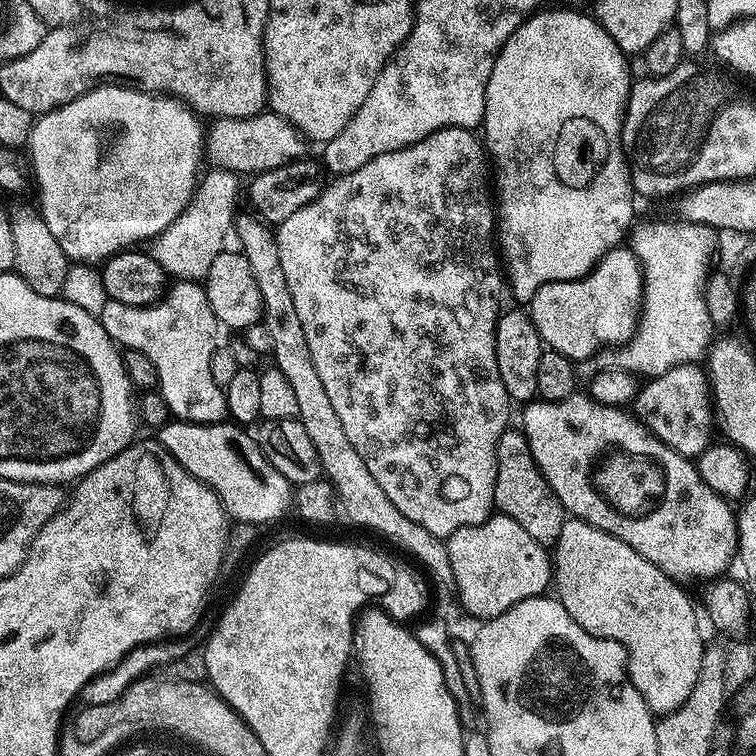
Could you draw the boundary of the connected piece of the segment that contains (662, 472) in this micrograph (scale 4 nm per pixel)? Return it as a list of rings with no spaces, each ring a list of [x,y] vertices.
[[[577,394],[558,402],[550,402],[549,400],[532,402],[523,409],[523,412],[522,431],[528,440],[530,454],[534,454],[534,462],[540,468],[540,472],[546,478],[548,485],[552,487],[553,494],[562,502],[565,513],[569,517],[585,520],[590,522],[590,526],[598,526],[598,530],[606,530],[606,534],[614,534],[614,538],[618,538],[622,542],[626,542],[626,546],[638,550],[638,554],[642,554],[642,558],[646,558],[646,562],[654,562],[654,566],[658,566],[658,570],[662,570],[677,582],[685,582],[684,580],[711,582],[723,577],[727,573],[724,571],[728,567],[733,567],[734,557],[737,555],[737,513],[734,511],[733,505],[725,497],[719,496],[714,490],[710,490],[710,486],[706,486],[706,482],[700,476],[700,471],[696,469],[695,463],[689,457],[678,454],[673,448],[666,446],[666,442],[659,440],[641,420],[636,419],[631,411],[599,404],[587,394]]]

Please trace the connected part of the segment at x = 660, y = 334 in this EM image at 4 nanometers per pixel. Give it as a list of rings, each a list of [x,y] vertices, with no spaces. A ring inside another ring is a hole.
[[[648,220],[645,224],[637,223],[630,232],[630,250],[640,264],[643,277],[642,307],[638,312],[638,323],[630,345],[632,344],[633,350],[636,351],[635,371],[640,374],[645,372],[645,377],[648,378],[660,376],[676,364],[695,364],[703,361],[709,355],[710,345],[714,340],[714,325],[704,301],[704,284],[710,275],[708,259],[712,260],[717,251],[717,233],[705,224],[679,223]]]

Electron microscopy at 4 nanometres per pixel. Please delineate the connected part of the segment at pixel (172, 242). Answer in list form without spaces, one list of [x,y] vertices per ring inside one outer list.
[[[212,168],[208,173],[201,175],[198,180],[198,187],[194,193],[191,204],[185,208],[181,216],[166,230],[162,230],[147,241],[146,251],[154,258],[154,262],[163,264],[164,271],[173,281],[191,280],[202,282],[206,274],[210,274],[210,266],[214,258],[218,258],[220,252],[225,251],[227,240],[230,240],[230,233],[234,228],[234,221],[238,215],[236,199],[242,196],[241,177],[235,172],[227,172],[224,168]]]

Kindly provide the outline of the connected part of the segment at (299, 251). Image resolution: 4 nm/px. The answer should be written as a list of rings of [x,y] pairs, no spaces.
[[[443,128],[422,138],[417,144],[411,144],[402,150],[378,154],[373,160],[366,162],[366,166],[358,166],[358,170],[345,176],[336,176],[333,181],[333,184],[331,181],[325,187],[318,198],[314,198],[309,204],[302,206],[302,210],[294,210],[294,214],[290,214],[290,218],[286,218],[275,229],[278,255],[282,258],[282,270],[286,274],[286,283],[290,286],[294,307],[298,309],[298,318],[302,321],[302,331],[306,334],[306,346],[310,346],[310,358],[314,358],[314,370],[318,370],[318,379],[322,381],[322,386],[326,389],[327,396],[330,397],[330,402],[334,406],[334,414],[338,414],[339,420],[342,421],[342,426],[346,430],[346,438],[350,438],[350,446],[354,446],[354,450],[358,450],[362,462],[366,462],[366,470],[370,470],[370,474],[374,474],[374,479],[378,482],[378,486],[382,486],[386,498],[390,498],[390,502],[394,502],[394,506],[398,506],[398,510],[402,510],[402,514],[406,514],[406,518],[410,518],[410,522],[418,522],[418,526],[430,530],[430,534],[447,538],[454,534],[454,530],[466,526],[478,526],[493,515],[496,447],[498,446],[498,438],[502,438],[502,434],[510,426],[510,420],[508,420],[510,401],[506,394],[506,386],[502,386],[502,374],[498,374],[498,358],[496,357],[496,324],[502,315],[502,307],[500,308],[502,260],[498,255],[497,241],[494,239],[494,233],[498,228],[498,216],[494,211],[494,192],[490,187],[490,157],[481,137],[475,131],[466,128]]]

